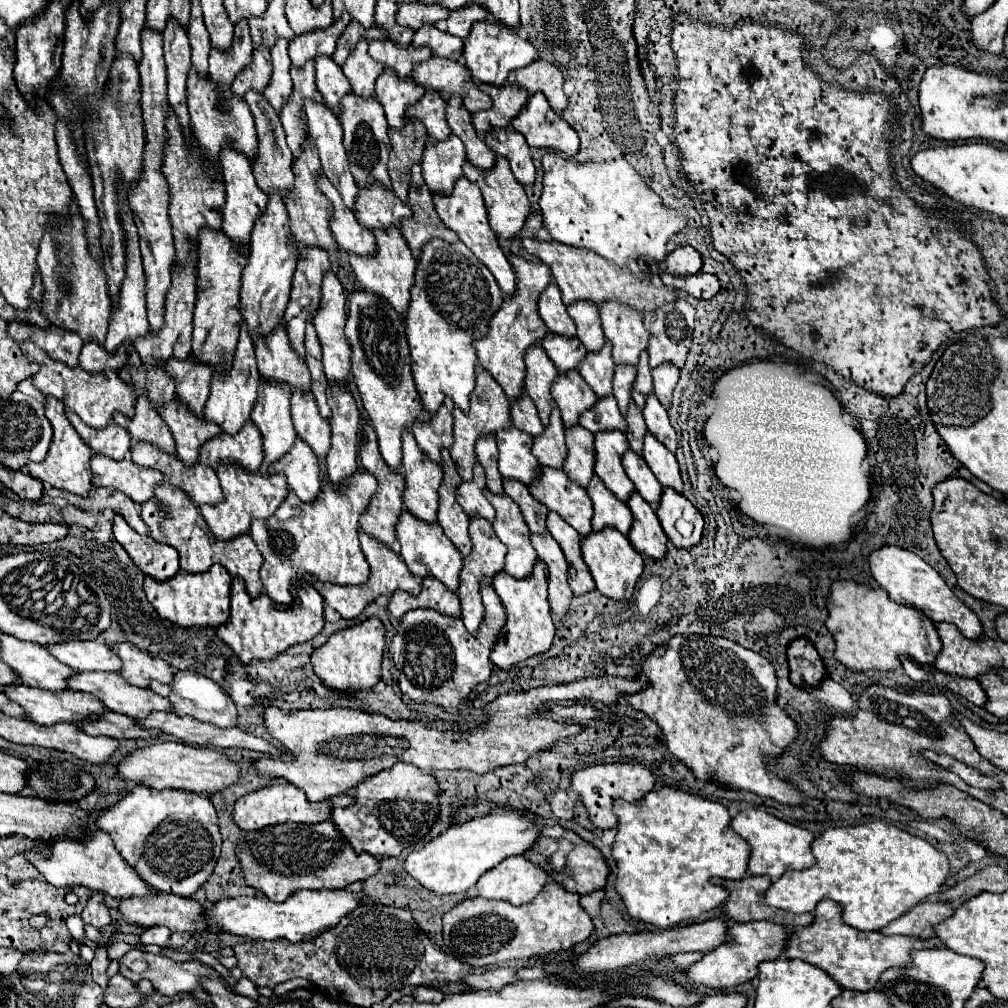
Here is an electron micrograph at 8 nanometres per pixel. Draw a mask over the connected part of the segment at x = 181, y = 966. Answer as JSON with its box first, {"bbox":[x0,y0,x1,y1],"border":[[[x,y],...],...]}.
{"bbox":[118,950,218,996],"border":[[[130,950],[128,954],[124,954],[120,958],[120,968],[118,972],[132,980],[132,982],[140,982],[140,980],[150,980],[154,990],[158,990],[160,994],[166,996],[176,996],[176,994],[186,994],[186,992],[194,992],[194,990],[202,990],[198,988],[198,976],[218,976],[210,966],[192,960],[192,962],[172,962],[166,956],[154,956],[154,954],[146,954],[140,950]]]}

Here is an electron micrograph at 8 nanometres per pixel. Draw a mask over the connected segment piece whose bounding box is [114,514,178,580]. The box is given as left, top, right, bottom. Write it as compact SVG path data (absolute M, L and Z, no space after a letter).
M120 514L114 516L114 536L126 548L134 564L154 580L168 580L178 572L178 552L168 544L150 544L150 540L134 532Z

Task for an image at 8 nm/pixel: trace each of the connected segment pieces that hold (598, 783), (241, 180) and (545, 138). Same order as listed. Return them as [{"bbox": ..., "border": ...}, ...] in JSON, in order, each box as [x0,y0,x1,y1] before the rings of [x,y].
[{"bbox":[572,764,656,828],"border":[[[596,764],[588,766],[584,770],[578,770],[572,776],[572,790],[576,790],[582,796],[582,804],[590,812],[590,820],[596,828],[614,828],[618,824],[618,818],[612,812],[612,802],[622,798],[632,804],[640,802],[652,788],[654,788],[656,776],[642,764]]]},{"bbox":[220,144,268,242],"border":[[[230,144],[222,146],[220,166],[224,170],[224,182],[226,182],[226,204],[222,208],[222,230],[234,242],[248,242],[256,218],[266,210],[268,196],[258,188],[258,184],[254,180],[248,156],[242,154],[240,150],[236,150],[234,146],[230,146]]]},{"bbox":[510,92,578,156],"border":[[[542,92],[530,94],[528,102],[510,124],[516,132],[524,134],[528,146],[556,150],[566,156],[574,156],[578,152],[578,134],[558,112],[550,108]]]}]

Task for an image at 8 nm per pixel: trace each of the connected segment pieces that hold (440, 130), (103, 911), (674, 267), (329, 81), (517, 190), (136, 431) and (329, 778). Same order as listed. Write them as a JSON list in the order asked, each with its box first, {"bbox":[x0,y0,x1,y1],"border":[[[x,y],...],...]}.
[{"bbox":[408,90,450,140],"border":[[[426,90],[424,96],[408,106],[410,116],[424,122],[428,134],[436,140],[446,140],[450,136],[450,126],[446,122],[446,98],[434,90]]]},{"bbox":[82,892,112,928],"border":[[[100,892],[92,894],[92,898],[88,900],[86,908],[82,910],[82,920],[86,924],[96,926],[96,928],[102,928],[102,926],[106,926],[106,924],[112,922],[110,910],[108,910],[108,906],[104,902],[104,894],[100,894]]]},{"bbox":[662,246,702,276],"border":[[[678,246],[676,250],[672,250],[666,260],[662,262],[664,270],[670,274],[680,274],[680,276],[688,276],[688,274],[696,274],[702,268],[702,256],[692,248],[692,246]]]},{"bbox":[316,56,350,112],"border":[[[318,56],[316,60],[316,86],[324,96],[324,102],[334,110],[340,112],[340,98],[350,94],[350,82],[344,76],[342,68],[330,56]]]},{"bbox":[464,156,530,242],"border":[[[496,156],[496,162],[492,166],[492,170],[480,170],[476,166],[472,166],[468,160],[464,164],[464,176],[478,184],[478,188],[482,190],[482,196],[484,196],[484,202],[486,202],[486,208],[488,208],[488,218],[490,218],[490,226],[494,230],[494,234],[498,236],[500,242],[504,240],[510,240],[516,236],[516,232],[524,226],[524,220],[530,212],[530,202],[526,198],[526,192],[522,188],[522,184],[514,178],[512,170],[510,170],[510,164],[504,156]]]},{"bbox":[114,394,174,454],"border":[[[142,394],[136,402],[134,416],[124,416],[120,412],[114,414],[114,422],[120,424],[130,432],[134,442],[138,440],[150,440],[152,444],[158,444],[162,450],[174,454],[174,438],[166,422],[160,418],[156,408],[150,404],[146,394]]]},{"bbox":[254,678,644,802],"border":[[[584,678],[570,684],[542,686],[528,692],[512,690],[498,696],[494,702],[484,706],[488,712],[488,722],[484,728],[470,732],[442,732],[428,728],[422,722],[410,720],[390,720],[380,712],[362,712],[352,708],[330,708],[330,710],[294,710],[284,712],[280,708],[266,708],[264,722],[270,734],[290,750],[296,760],[276,762],[276,760],[258,760],[254,768],[258,772],[272,774],[282,778],[306,792],[310,802],[322,802],[332,796],[358,786],[364,778],[376,776],[378,772],[392,768],[396,762],[404,760],[416,764],[424,772],[436,770],[472,770],[476,774],[486,774],[500,766],[526,762],[528,756],[546,750],[556,740],[576,734],[580,726],[570,726],[566,722],[554,722],[550,716],[538,714],[542,704],[550,700],[582,700],[612,704],[620,694],[634,694],[644,688],[642,680],[624,680],[624,678]]]}]

